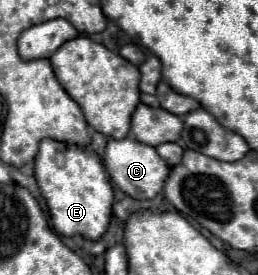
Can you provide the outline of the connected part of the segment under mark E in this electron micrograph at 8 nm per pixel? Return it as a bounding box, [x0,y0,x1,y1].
[35,138,113,240]

